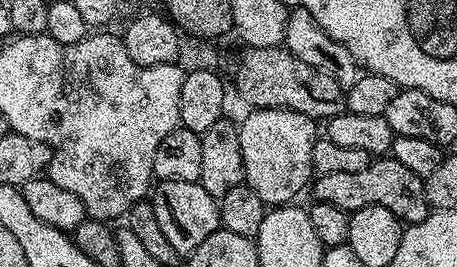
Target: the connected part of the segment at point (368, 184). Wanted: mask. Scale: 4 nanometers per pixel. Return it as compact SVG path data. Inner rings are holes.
M391 155L370 160L363 171L335 171L322 173L312 182L311 195L313 201L331 203L331 207L339 207L343 212L352 214L363 207L378 205L387 207L391 215L395 215L402 223L414 225L419 223L428 213L431 206L425 194L425 182L415 171L403 167Z

